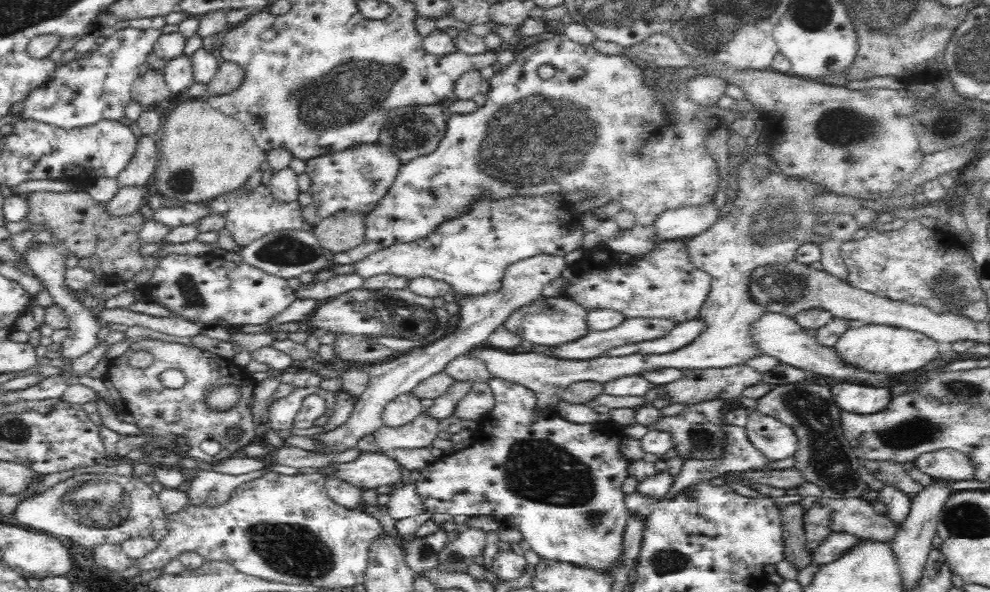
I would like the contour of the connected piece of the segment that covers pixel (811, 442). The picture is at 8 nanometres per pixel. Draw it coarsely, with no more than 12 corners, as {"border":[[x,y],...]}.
{"border":[[775,386],[752,410],[797,442],[794,468],[824,497],[860,497],[862,461],[830,386]]}

